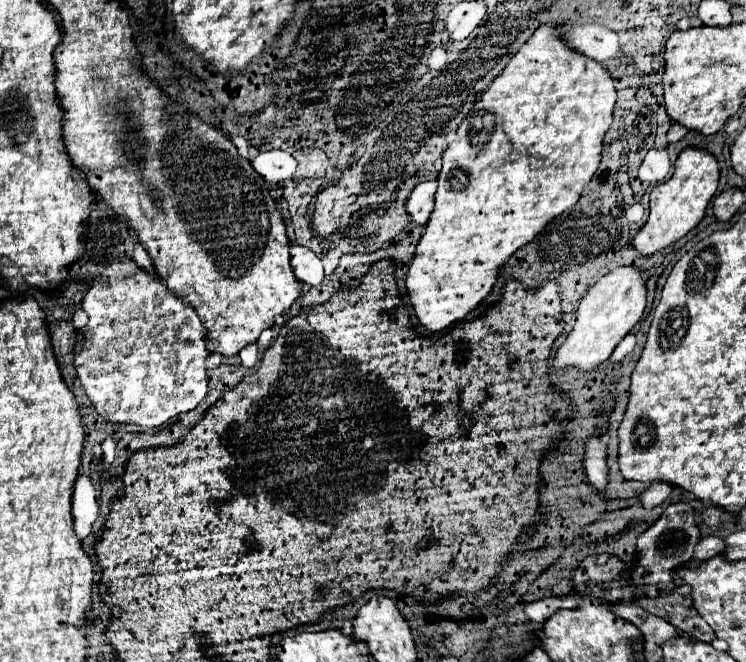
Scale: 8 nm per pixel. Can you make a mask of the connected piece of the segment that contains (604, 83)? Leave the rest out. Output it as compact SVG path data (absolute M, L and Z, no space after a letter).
M556 25L538 27L508 61L502 75L490 83L458 127L456 141L444 151L436 205L406 273L410 303L428 335L440 333L476 309L490 295L508 259L554 217L578 203L600 165L602 141L612 123L614 103L616 89L610 73L594 59L568 49Z

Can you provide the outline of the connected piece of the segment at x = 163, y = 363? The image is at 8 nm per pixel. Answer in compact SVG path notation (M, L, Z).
M116 259L112 261L92 283L92 287L88 289L84 301L82 301L82 309L88 313L90 321L88 325L80 331L80 339L76 343L76 349L74 349L74 365L76 365L76 371L78 371L78 379L86 391L86 395L90 397L90 401L94 403L96 411L112 421L112 423L134 423L134 425L142 425L142 427L160 427L164 425L168 419L180 415L180 413L186 413L186 411L192 411L206 395L206 345L204 345L204 325L200 321L200 317L196 315L196 311L192 311L186 303L182 303L176 295L172 295L172 291L168 291L164 287L164 283L156 277L152 277L150 273L146 273L144 269L140 269L132 259Z

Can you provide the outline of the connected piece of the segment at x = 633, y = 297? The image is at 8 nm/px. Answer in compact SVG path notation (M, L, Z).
M618 267L604 275L596 285L588 289L578 307L578 319L566 341L558 347L552 367L556 371L574 369L578 373L590 373L606 363L616 345L630 333L640 321L646 307L646 281L636 267Z

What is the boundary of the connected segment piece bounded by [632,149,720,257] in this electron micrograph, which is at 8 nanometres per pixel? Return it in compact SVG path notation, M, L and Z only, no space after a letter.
M684 149L674 165L674 175L656 185L650 193L650 215L646 225L636 233L632 245L640 253L640 257L650 257L662 251L664 247L680 241L688 231L692 231L706 213L710 199L718 189L718 161L714 155L702 149Z

